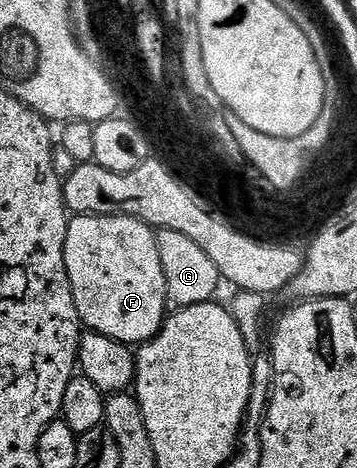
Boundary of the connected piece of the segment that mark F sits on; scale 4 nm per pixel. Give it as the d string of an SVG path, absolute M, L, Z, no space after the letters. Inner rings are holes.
M129 216L72 217L65 236L65 268L69 272L69 284L73 288L73 300L77 304L80 323L90 333L109 336L126 346L138 348L151 338L164 324L169 314L165 292L165 272L161 268L161 256L157 253L156 231L141 220Z

